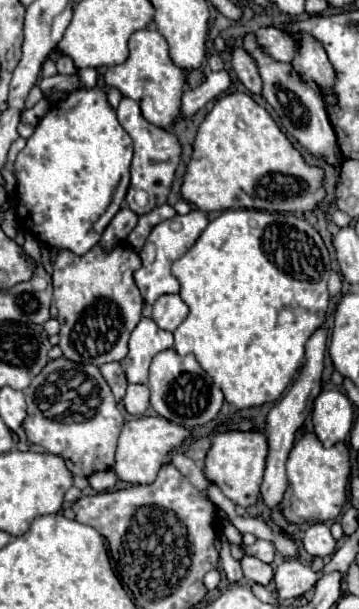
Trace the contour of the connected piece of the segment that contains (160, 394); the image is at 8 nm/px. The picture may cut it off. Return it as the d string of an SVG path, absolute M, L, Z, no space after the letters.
M166 349L152 359L148 389L150 389L150 405L160 417L190 429L206 425L212 419L216 419L224 403L222 391L214 385L212 377L206 375L206 371L202 371L194 355L182 357L174 349Z

